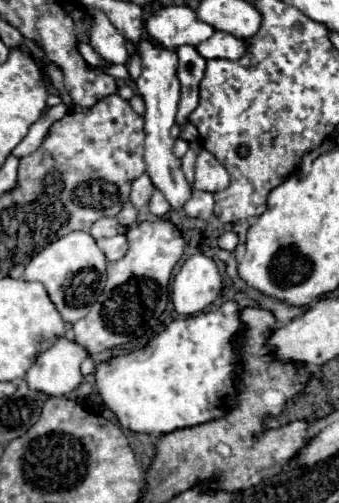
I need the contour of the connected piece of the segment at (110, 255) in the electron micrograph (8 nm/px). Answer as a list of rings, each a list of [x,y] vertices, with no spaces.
[[[117,234],[117,236],[111,236],[111,238],[101,238],[101,240],[97,240],[97,246],[105,252],[107,260],[119,260],[127,252],[127,238],[125,238],[125,234]]]

